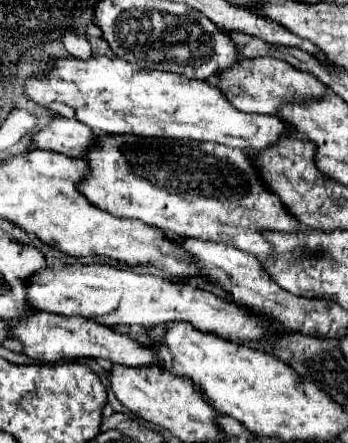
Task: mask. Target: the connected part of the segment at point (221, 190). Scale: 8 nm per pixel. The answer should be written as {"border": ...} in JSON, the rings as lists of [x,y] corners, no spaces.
{"border":[[[97,134],[95,138],[95,144],[89,148],[87,156],[85,156],[85,162],[89,166],[89,172],[87,176],[77,184],[77,190],[89,200],[93,202],[95,206],[99,206],[101,210],[107,210],[109,214],[113,216],[119,216],[119,218],[135,218],[135,220],[141,220],[149,226],[157,226],[161,228],[167,236],[181,236],[181,238],[201,238],[201,240],[211,240],[211,242],[223,242],[223,244],[229,244],[229,246],[235,246],[239,250],[245,250],[249,254],[257,254],[259,260],[267,258],[273,254],[273,248],[263,240],[261,236],[261,230],[281,230],[281,232],[293,232],[293,230],[299,230],[299,222],[287,212],[287,208],[281,204],[281,200],[271,194],[263,184],[261,184],[261,178],[257,178],[259,174],[255,174],[255,166],[251,166],[251,158],[243,152],[243,150],[233,150],[229,146],[221,146],[219,142],[177,142],[175,138],[137,138],[133,134]]]}

